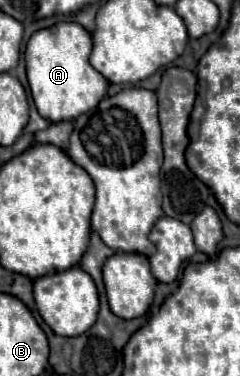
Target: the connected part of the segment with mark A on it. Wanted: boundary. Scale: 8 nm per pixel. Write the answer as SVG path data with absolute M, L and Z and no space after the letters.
M56 23L30 37L24 51L26 75L34 105L46 121L74 121L78 115L94 109L104 99L108 81L94 71L94 67L90 67L90 51L92 37L78 23Z

